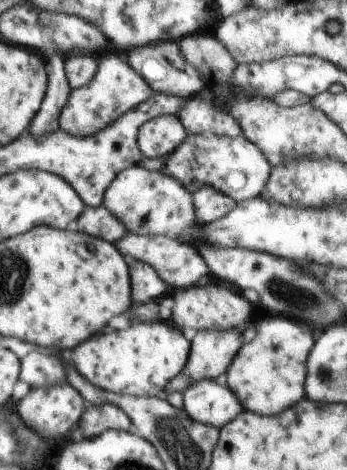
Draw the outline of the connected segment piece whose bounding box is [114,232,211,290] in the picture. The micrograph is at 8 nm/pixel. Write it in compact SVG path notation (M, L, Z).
M126 233L120 240L114 242L116 244L116 250L120 250L122 254L128 254L126 256L126 262L129 260L138 260L138 262L144 262L144 264L150 264L154 270L158 273L158 276L168 284L168 286L172 286L176 290L184 290L185 288L190 288L196 285L207 285L202 284L202 278L206 278L206 282L208 282L208 278L210 278L210 269L204 260L204 257L190 246L190 244L186 244L181 238L173 238L164 235L154 235L154 236L146 236L146 235L135 235L132 233Z

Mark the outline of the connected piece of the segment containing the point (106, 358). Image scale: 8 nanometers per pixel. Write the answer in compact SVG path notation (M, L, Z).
M147 321L142 324L132 324L126 330L116 330L116 332L108 332L108 334L94 334L92 338L81 342L67 353L67 359L88 382L102 390L137 397L158 397L162 396L170 380L178 376L182 372L182 368L186 366L192 348L189 336L189 333L181 330L171 321Z

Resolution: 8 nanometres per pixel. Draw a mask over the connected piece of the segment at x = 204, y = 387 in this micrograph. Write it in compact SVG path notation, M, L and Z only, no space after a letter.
M220 379L200 380L184 389L184 410L196 421L221 429L244 410L228 385Z

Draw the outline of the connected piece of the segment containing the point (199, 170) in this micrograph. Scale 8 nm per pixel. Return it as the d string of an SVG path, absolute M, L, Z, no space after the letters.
M212 132L187 134L184 142L166 157L160 172L176 178L190 194L202 186L212 186L235 200L242 202L260 197L271 175L270 162L258 147L243 134L234 138L216 136Z

